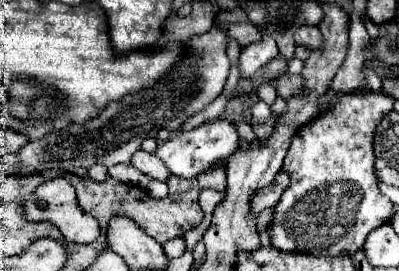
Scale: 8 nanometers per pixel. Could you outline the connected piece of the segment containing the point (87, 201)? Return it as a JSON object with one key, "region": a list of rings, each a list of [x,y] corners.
{"region":[[[211,167],[211,169],[207,169],[207,173],[201,173],[199,177],[193,177],[191,181],[179,179],[179,177],[171,175],[169,181],[167,181],[169,183],[169,195],[165,199],[153,199],[145,189],[121,183],[121,181],[117,181],[113,177],[109,177],[105,183],[97,183],[93,179],[85,181],[85,179],[81,179],[77,175],[71,175],[71,173],[65,173],[63,177],[75,187],[77,203],[83,209],[83,213],[93,215],[99,221],[99,225],[103,227],[103,231],[107,231],[111,217],[115,217],[115,215],[127,215],[149,237],[153,237],[159,243],[165,243],[165,241],[175,239],[175,237],[183,237],[189,229],[197,227],[201,223],[203,211],[199,207],[199,197],[197,197],[201,189],[211,187],[211,189],[223,191],[227,187],[225,167]]]}

